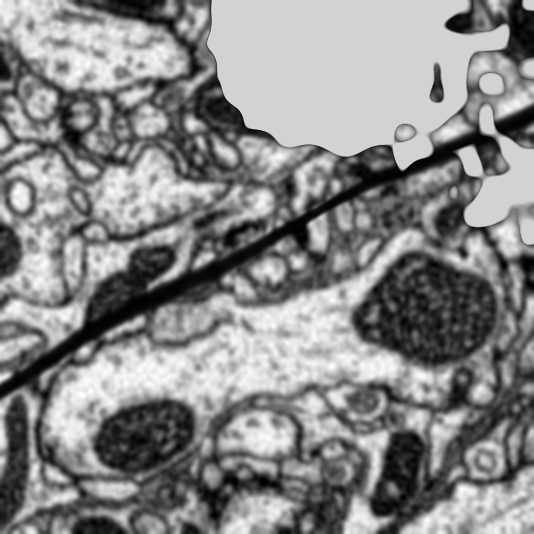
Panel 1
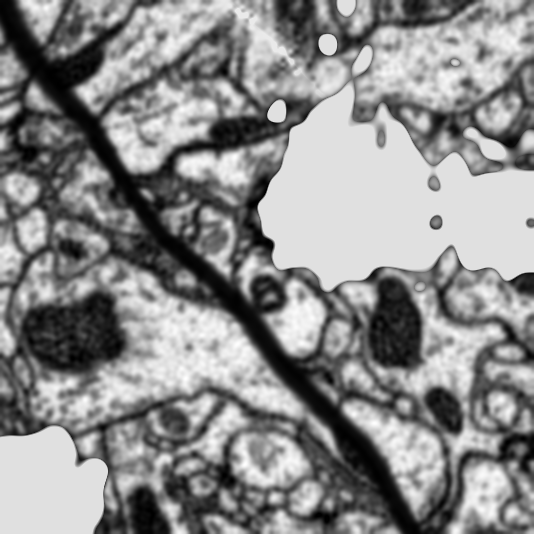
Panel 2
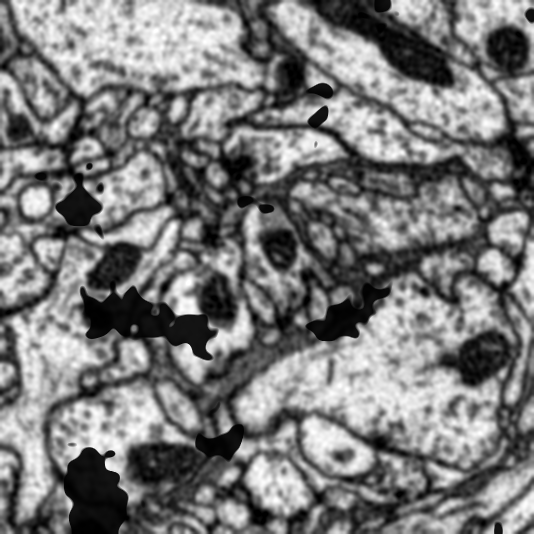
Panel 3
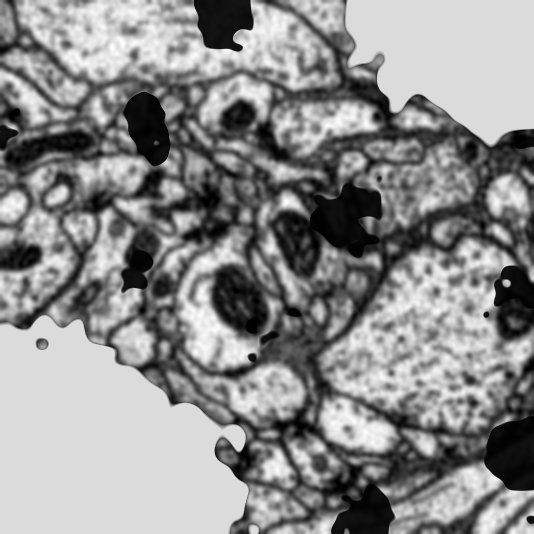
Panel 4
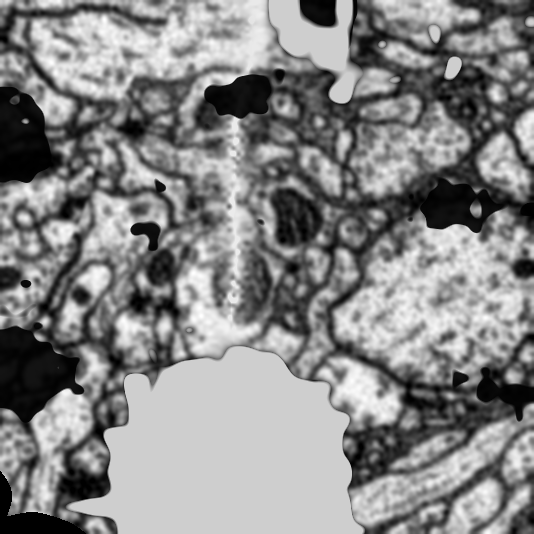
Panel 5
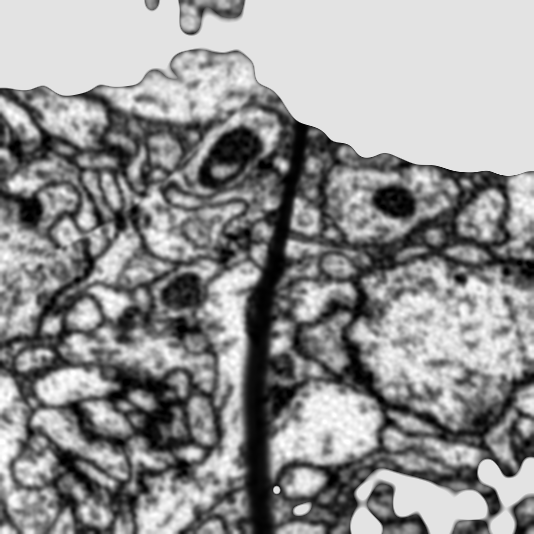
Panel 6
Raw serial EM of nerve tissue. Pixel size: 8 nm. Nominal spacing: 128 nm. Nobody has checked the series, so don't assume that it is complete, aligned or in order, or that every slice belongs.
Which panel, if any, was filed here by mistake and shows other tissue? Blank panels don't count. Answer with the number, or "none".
none

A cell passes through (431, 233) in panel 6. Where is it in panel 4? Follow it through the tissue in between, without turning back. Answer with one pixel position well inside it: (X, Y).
(444, 232)

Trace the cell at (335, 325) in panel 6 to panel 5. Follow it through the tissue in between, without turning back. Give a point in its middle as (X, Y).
(345, 276)

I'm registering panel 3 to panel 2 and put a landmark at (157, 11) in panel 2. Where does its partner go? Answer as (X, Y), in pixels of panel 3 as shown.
(355, 30)

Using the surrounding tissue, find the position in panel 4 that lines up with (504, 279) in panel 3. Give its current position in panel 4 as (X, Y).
(515, 248)

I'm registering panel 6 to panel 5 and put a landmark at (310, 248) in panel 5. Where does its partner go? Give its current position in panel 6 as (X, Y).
(288, 283)

